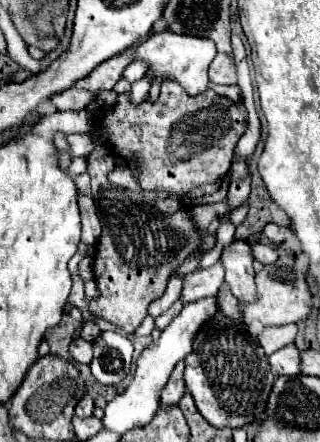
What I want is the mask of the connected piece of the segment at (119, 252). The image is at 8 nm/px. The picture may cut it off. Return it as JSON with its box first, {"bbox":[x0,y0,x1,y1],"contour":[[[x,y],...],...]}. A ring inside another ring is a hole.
{"bbox":[88,152,202,334],"contour":[[[92,152],[88,156],[92,194],[102,222],[102,236],[96,244],[92,264],[96,268],[96,286],[100,296],[90,298],[88,308],[94,316],[118,326],[126,334],[134,334],[134,330],[146,318],[148,304],[164,294],[172,272],[198,250],[202,234],[192,224],[188,210],[178,210],[172,216],[166,216],[138,192],[110,184],[108,174],[112,170],[112,154]]]}

